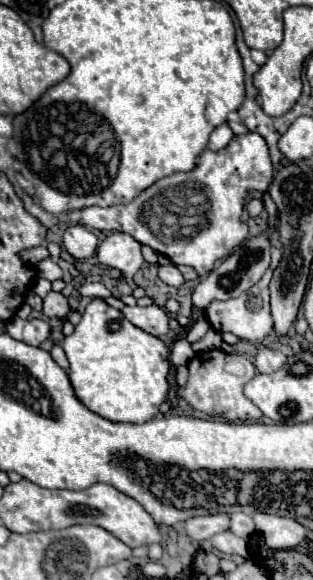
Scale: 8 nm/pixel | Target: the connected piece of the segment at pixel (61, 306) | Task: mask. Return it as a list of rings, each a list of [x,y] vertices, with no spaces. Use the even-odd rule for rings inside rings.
[[[49,291],[47,297],[43,299],[43,313],[45,317],[65,317],[69,313],[69,303],[65,299],[63,293],[55,293],[55,291]]]

